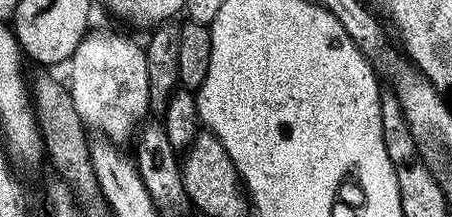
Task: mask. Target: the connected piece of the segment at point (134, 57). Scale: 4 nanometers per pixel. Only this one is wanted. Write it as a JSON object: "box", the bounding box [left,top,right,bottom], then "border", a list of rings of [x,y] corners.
{"box":[67,31,148,145],"border":[[[111,31],[88,32],[82,37],[80,44],[69,60],[71,75],[67,78],[67,86],[73,103],[83,123],[99,131],[116,145],[123,144],[134,136],[138,123],[146,116],[148,107],[148,59],[146,50],[133,40]]]}

